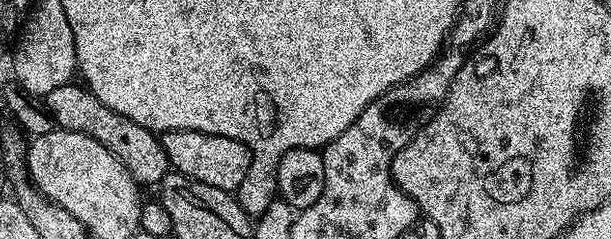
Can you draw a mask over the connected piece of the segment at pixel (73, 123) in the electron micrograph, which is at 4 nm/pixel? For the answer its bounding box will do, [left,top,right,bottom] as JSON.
[44,84,171,187]

